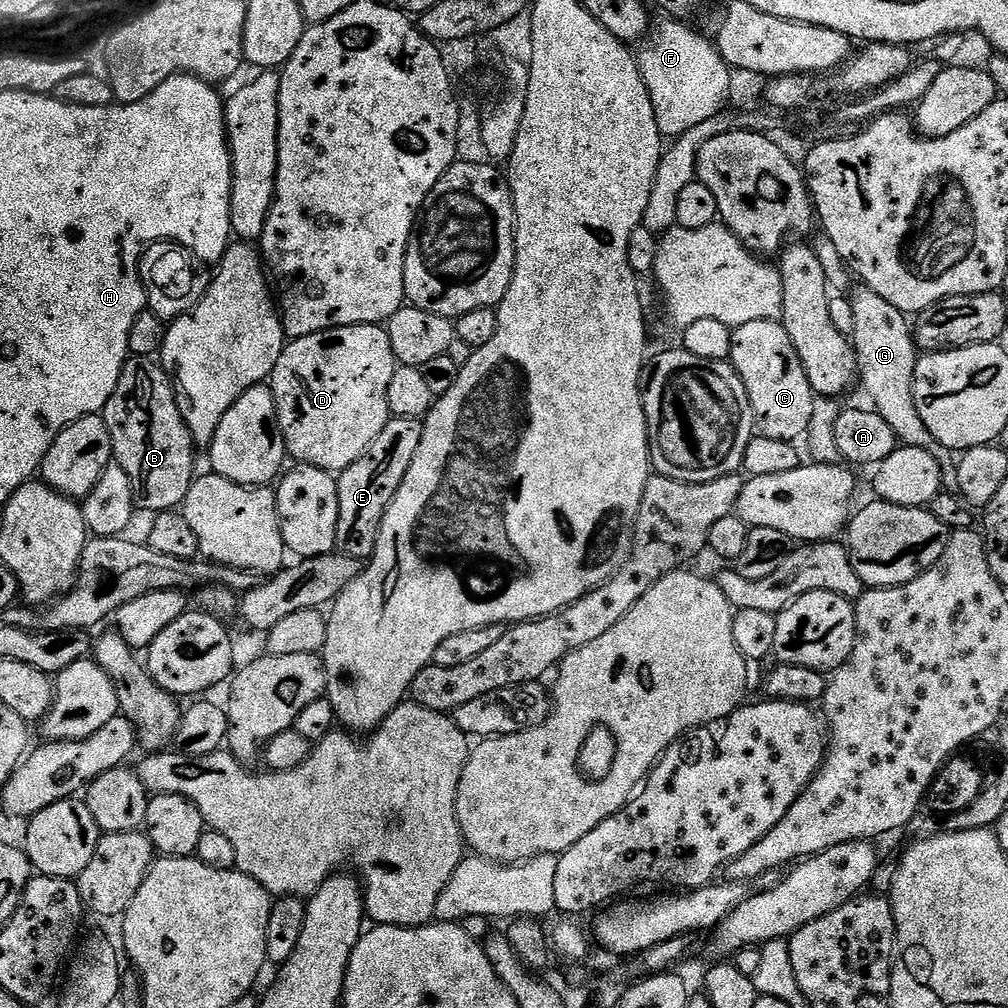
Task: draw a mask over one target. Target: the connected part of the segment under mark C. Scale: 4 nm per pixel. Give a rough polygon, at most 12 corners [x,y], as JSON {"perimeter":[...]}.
{"perimeter":[[780,320],[732,334],[754,428],[796,442],[817,397]]}

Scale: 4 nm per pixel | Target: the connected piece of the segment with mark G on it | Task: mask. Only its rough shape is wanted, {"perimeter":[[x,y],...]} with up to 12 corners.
{"perimeter":[[850,296],[858,384],[903,447],[934,454],[959,493],[957,461],[914,406],[912,324],[886,298]]}

